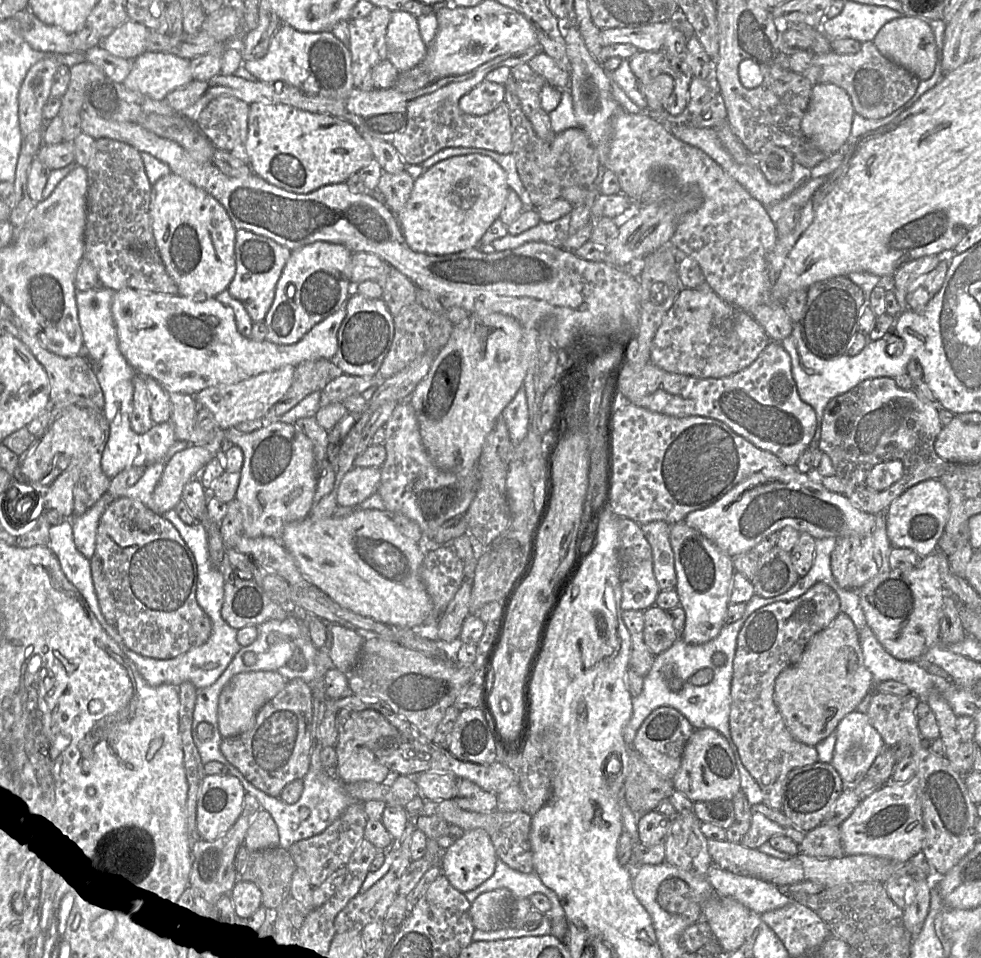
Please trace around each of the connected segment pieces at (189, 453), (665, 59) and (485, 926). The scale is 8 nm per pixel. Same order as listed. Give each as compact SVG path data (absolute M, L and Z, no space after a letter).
M220 442L204 446L189 445L175 453L165 462L164 472L152 495L153 512L163 515L174 509L182 499L184 486L193 478L198 478L204 466L220 455Z
M676 28L666 36L663 46L658 51L638 51L628 59L629 66L639 83L649 82L660 74L668 74L673 78L673 91L664 104L664 110L673 116L680 115L687 108L689 87L693 79L687 63L687 42L685 33Z
M506 888L480 894L470 906L470 916L476 930L496 931L510 926L515 897Z

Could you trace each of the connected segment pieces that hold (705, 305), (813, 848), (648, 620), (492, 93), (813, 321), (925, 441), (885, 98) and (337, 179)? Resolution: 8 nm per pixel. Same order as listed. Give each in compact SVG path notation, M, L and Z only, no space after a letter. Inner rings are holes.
M709 287L683 288L653 338L650 363L670 373L723 378L747 368L771 342L751 315L726 303Z
M819 825L806 832L798 847L799 853L817 858L841 858L845 856L839 826Z
M657 605L644 611L644 641L654 655L669 649L679 637L667 611Z
M484 80L461 97L459 107L470 115L485 115L505 101L505 92L505 85Z
M836 276L814 283L808 288L807 304L804 310L802 323L802 343L814 354L821 354L821 359L838 359L847 355L859 331L859 322L862 310L868 305L863 291L847 276Z
M891 377L867 379L850 391L833 398L827 404L819 446L821 451L830 457L835 469L835 476L845 485L844 495L854 507L874 515L885 513L889 505L907 489L927 479L939 479L948 470L951 463L939 457L934 449L935 440L943 428L938 415L939 409L938 405L931 405L921 399L913 389L899 388L895 379ZM839 419L848 421L848 432L839 433L836 430L836 422ZM892 460L902 462L903 475L901 478L882 491L868 487L866 478L872 468Z
M873 41L863 42L855 54L830 51L813 54L810 67L802 74L812 86L832 83L849 95L854 111L866 119L878 120L908 102L915 94L920 80L909 70L884 57Z
M282 103L249 105L246 150L253 173L298 194L343 183L374 158L371 147L351 122Z

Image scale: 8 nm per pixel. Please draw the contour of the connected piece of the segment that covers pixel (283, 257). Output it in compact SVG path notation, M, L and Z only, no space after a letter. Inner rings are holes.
M236 229L234 251L236 271L226 290L243 304L253 322L264 321L274 301L277 282L292 251L270 238L245 229Z

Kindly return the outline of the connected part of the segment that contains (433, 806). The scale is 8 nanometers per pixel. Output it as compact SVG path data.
M449 799L436 801L426 800L420 815L439 816L446 820L449 824L457 825L464 831L483 829L491 838L497 858L518 872L524 874L534 872L530 844L532 816L529 814L523 811L504 812L497 809L490 813L472 812L460 808L453 799Z

